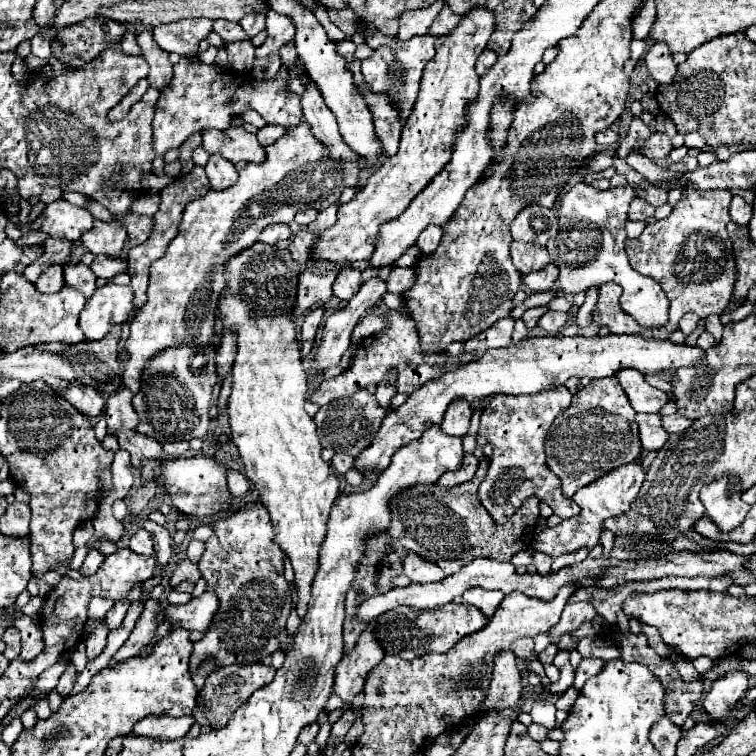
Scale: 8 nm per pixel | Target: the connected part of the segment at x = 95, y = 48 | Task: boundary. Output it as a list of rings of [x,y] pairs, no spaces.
[[[94,16],[90,20],[64,26],[58,32],[58,40],[52,40],[52,54],[64,64],[82,66],[92,60],[92,56],[98,56],[106,44],[118,42],[122,34],[124,28],[118,22],[106,16]]]

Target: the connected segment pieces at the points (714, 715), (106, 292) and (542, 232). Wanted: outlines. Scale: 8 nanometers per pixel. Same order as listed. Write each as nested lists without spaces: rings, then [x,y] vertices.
[[[730,672],[712,684],[702,706],[706,714],[712,718],[712,722],[722,722],[722,718],[726,718],[728,712],[736,706],[736,702],[746,694],[746,690],[748,690],[748,674]]]
[[[108,284],[96,288],[92,298],[80,312],[78,326],[82,328],[86,340],[102,340],[114,324],[122,324],[130,318],[134,310],[132,288]]]
[[[532,204],[524,208],[510,224],[510,234],[514,240],[546,246],[550,238],[558,234],[556,210]]]

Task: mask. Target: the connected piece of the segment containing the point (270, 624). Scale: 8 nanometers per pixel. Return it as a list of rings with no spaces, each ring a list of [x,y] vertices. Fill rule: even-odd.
[[[248,502],[232,510],[226,518],[210,524],[214,534],[206,540],[204,556],[198,564],[210,592],[218,594],[220,610],[204,638],[194,644],[190,670],[208,656],[216,658],[218,666],[258,662],[278,648],[278,630],[286,626],[292,608],[290,584],[284,580],[284,550],[272,540],[272,522],[262,502]]]

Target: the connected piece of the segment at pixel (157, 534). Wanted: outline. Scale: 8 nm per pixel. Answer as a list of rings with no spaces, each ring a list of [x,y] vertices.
[[[144,520],[144,530],[148,530],[152,534],[152,540],[154,540],[154,552],[156,552],[156,558],[160,562],[160,566],[166,566],[168,560],[170,560],[170,542],[172,542],[172,536],[170,532],[164,528],[164,526],[158,526],[156,522],[152,520]]]

